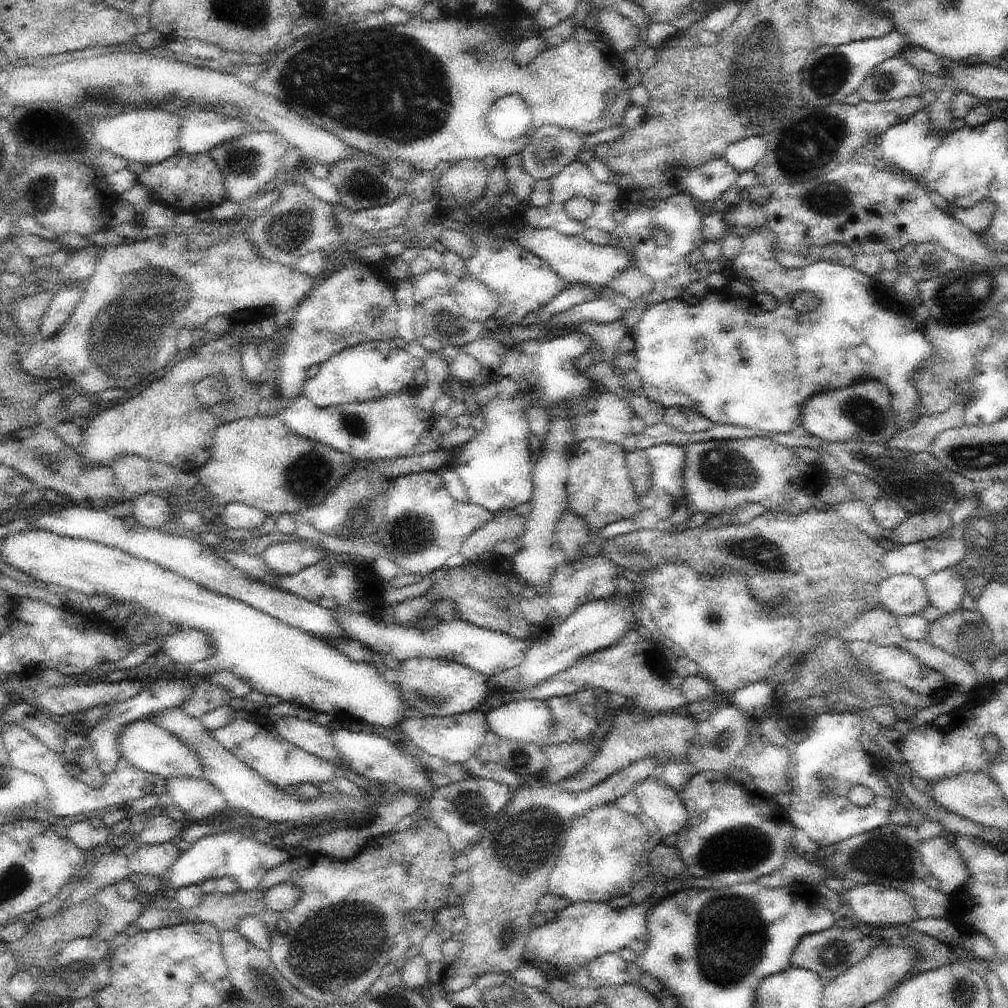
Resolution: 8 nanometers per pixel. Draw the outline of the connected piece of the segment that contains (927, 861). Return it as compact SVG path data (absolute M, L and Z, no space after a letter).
M943 834L922 840L920 852L928 875L932 874L939 880L939 889L944 894L953 895L970 880L966 863Z

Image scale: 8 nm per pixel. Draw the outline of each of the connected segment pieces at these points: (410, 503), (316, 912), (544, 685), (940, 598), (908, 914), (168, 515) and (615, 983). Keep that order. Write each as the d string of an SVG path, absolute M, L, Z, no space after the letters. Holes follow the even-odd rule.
M422 471L394 477L387 490L387 505L375 536L384 547L386 557L393 560L403 572L428 578L436 569L446 564L450 556L459 553L462 543L481 526L494 518L491 510L472 502L452 498L440 474L436 471Z
M430 818L428 819L416 819L415 823L409 829L402 832L392 831L389 835L380 835L376 838L370 837L366 846L350 860L341 861L333 859L331 856L317 853L307 853L300 857L292 857L288 859L283 865L274 867L269 870L269 873L262 879L260 890L266 892L273 886L280 883L293 882L297 884L302 890L302 898L298 901L298 904L290 910L274 912L268 908L261 912L262 920L266 923L268 930L270 930L271 947L268 952L271 961L278 969L278 972L296 988L300 990L304 996L310 996L314 1000L328 1002L328 1004L340 1004L340 998L358 998L358 994L366 994L366 990L378 980L384 964L388 962L388 954L392 950L395 943L396 935L403 930L403 920L406 913L411 913L415 910L424 910L431 908L434 912L438 912L442 906L446 905L446 899L452 888L450 888L453 878L456 876L457 868L455 865L455 858L453 855L452 845L449 843L448 835L436 826L436 823ZM280 920L286 920L288 922L287 932L280 932L278 929L278 922Z
M630 631L620 642L614 646L587 654L568 670L550 677L536 686L512 691L510 689L499 690L490 693L488 698L479 706L485 715L492 709L510 701L524 699L538 699L547 701L552 697L561 697L593 687L598 691L612 692L619 699L632 700L642 711L656 714L662 711L684 710L689 704L680 687L674 688L670 678L674 675L674 668L663 653L663 647L656 640L646 640L637 631Z
M954 566L929 574L924 579L930 605L938 607L942 615L952 614L963 606L966 596L966 579Z
M878 883L856 885L846 892L843 899L849 902L864 927L908 925L920 918L912 896Z
M148 493L134 499L133 516L146 528L166 528L173 520L174 508L166 499Z
M616 953L603 954L595 958L589 962L587 969L592 984L604 990L607 987L619 987L633 982L627 969L627 962Z

